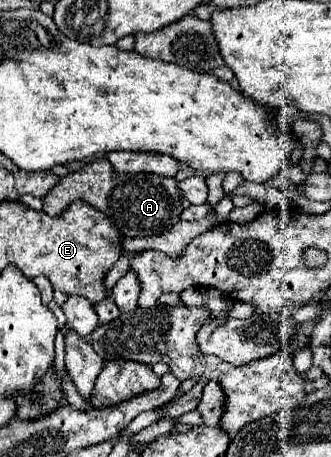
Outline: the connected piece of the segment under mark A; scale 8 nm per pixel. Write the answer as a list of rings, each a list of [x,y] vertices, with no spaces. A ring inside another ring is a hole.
[[[97,158],[83,164],[77,172],[69,172],[47,192],[43,198],[43,212],[47,216],[57,216],[67,208],[67,202],[85,200],[99,212],[111,218],[121,236],[155,236],[169,230],[179,222],[179,188],[175,178],[165,178],[157,174],[117,174],[107,158]]]

